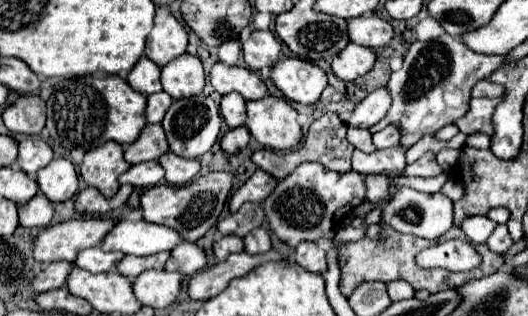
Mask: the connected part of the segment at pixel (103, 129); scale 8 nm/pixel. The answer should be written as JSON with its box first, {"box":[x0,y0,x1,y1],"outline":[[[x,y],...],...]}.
{"box":[47,75,145,151],"outline":[[[83,75],[63,79],[53,87],[47,101],[47,129],[51,139],[65,147],[89,151],[107,141],[121,145],[135,143],[145,127],[145,97],[133,91],[119,75]]]}

